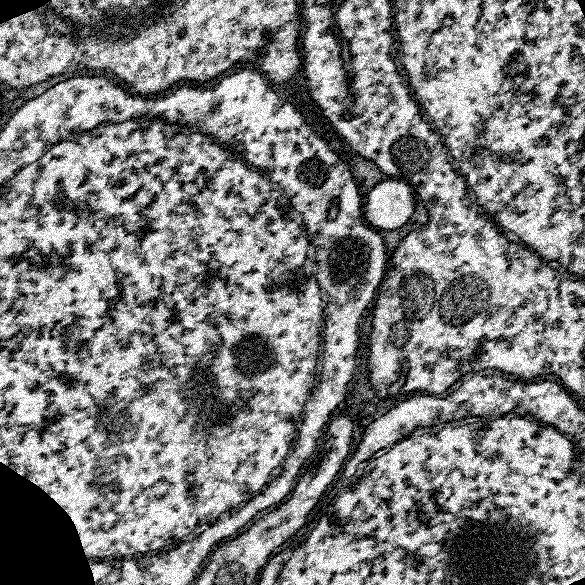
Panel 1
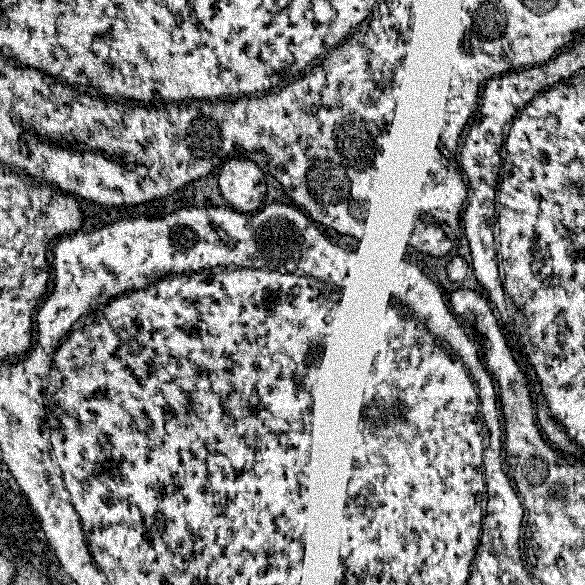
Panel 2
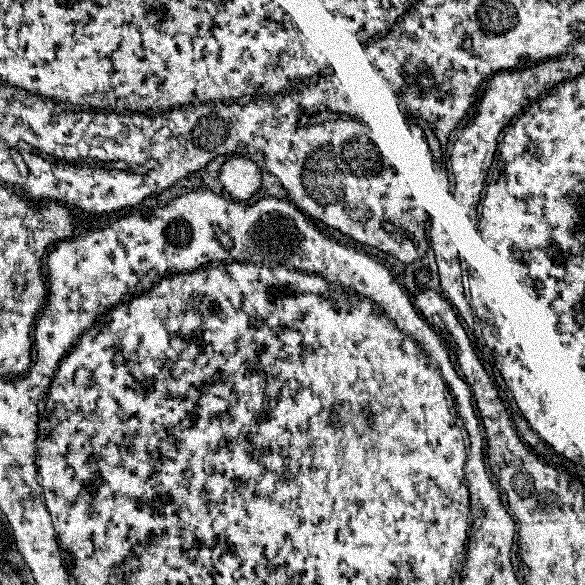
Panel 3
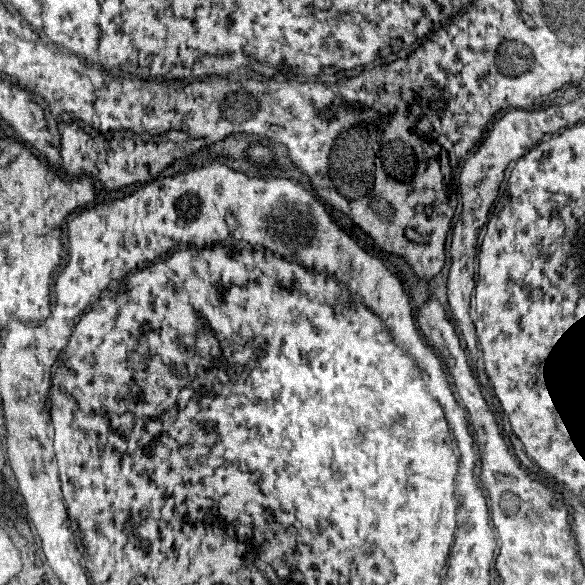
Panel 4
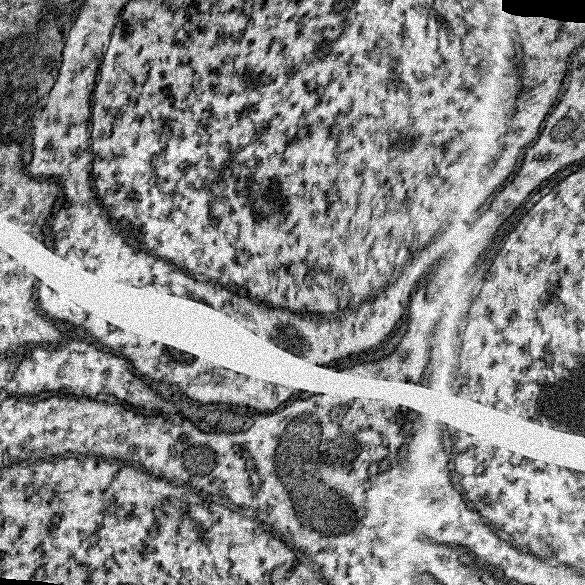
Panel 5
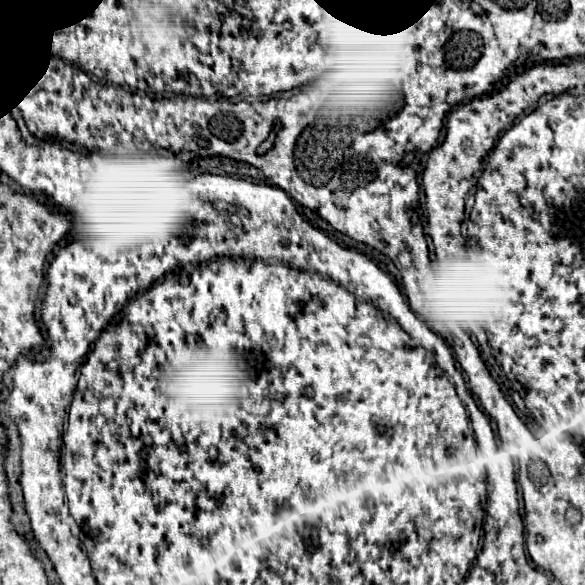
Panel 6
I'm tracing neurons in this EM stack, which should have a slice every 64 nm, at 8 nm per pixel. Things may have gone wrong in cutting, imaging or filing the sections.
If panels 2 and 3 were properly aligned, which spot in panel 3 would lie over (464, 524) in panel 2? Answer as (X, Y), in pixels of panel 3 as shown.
(446, 537)

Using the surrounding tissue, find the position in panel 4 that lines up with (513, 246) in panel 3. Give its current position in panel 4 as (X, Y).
(506, 276)

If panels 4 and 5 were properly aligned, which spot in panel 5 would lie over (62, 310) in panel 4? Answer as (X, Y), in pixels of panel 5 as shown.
(75, 198)

